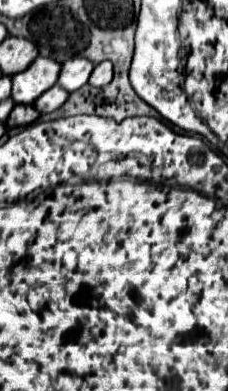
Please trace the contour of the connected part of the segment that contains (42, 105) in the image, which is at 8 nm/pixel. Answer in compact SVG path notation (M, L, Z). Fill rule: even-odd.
M54 85L54 87L50 87L42 97L38 97L32 105L34 105L34 109L36 111L40 111L40 115L44 115L44 113L52 113L52 111L56 111L58 107L62 107L62 103L68 99L68 93L64 91L64 89L60 89L58 85Z

